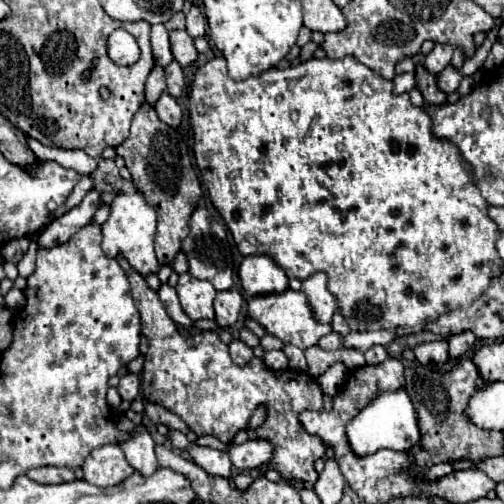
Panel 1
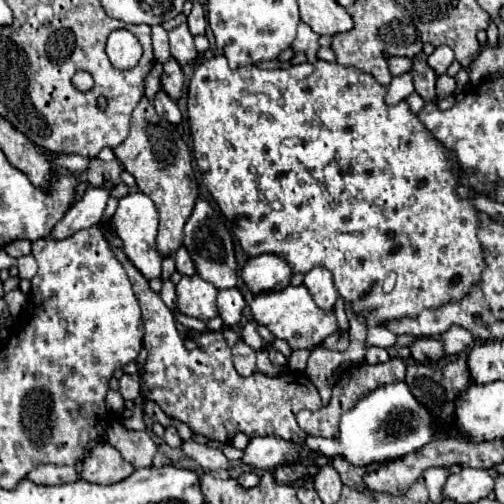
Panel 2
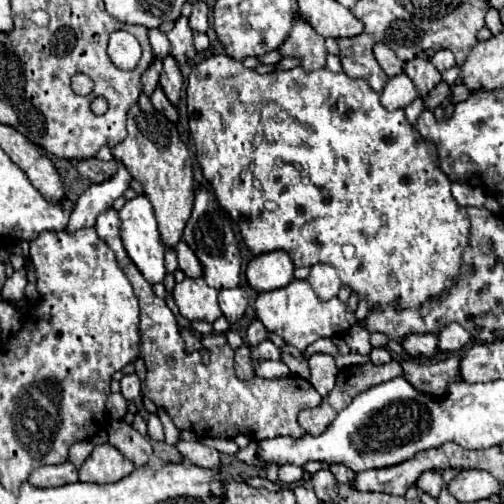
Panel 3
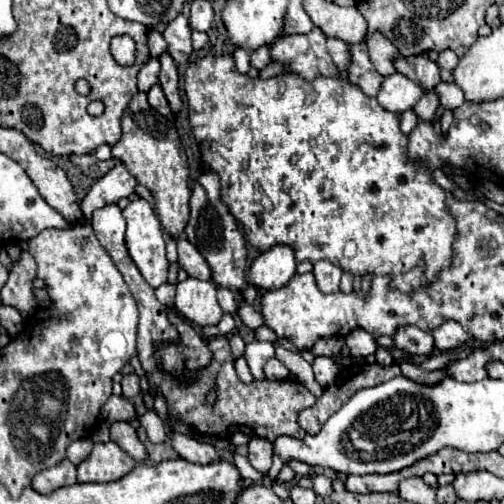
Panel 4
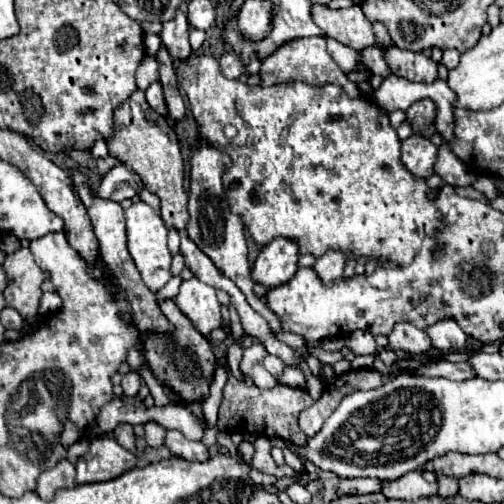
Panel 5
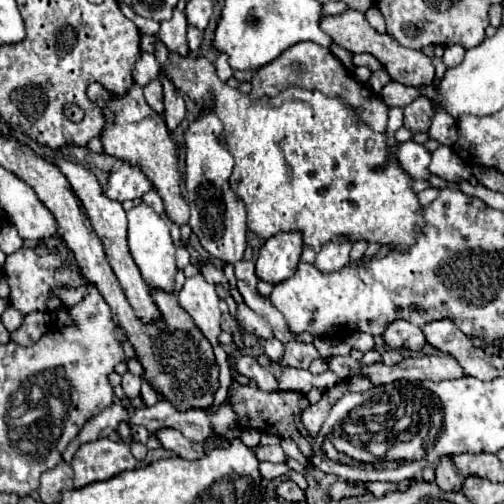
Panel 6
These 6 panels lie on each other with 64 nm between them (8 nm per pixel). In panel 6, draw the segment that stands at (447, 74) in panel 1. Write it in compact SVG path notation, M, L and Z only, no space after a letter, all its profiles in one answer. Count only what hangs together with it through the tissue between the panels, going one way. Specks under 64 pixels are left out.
M426 96L416 98L412 104L404 108L404 126L416 134L416 132L428 132L432 124L434 112L432 112L432 102Z

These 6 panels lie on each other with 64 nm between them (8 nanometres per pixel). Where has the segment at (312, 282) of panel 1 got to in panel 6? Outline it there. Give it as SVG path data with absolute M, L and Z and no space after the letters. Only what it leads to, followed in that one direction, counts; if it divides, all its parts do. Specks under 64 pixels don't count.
M328 242L318 252L314 266L320 268L320 272L336 272L348 264L350 248L352 248L350 242L340 242L340 244Z

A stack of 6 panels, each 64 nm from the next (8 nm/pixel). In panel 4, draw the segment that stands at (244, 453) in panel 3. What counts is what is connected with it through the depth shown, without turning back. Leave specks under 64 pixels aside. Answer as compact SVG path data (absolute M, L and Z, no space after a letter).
M254 436L250 440L250 446L248 446L248 462L258 470L258 472L268 472L270 466L272 466L272 446L268 440L264 438L258 438Z

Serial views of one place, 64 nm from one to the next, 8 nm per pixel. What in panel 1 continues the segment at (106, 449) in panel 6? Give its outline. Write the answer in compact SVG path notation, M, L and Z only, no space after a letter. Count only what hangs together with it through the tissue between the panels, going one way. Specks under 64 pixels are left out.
M104 444L94 448L86 458L82 470L84 480L98 488L116 486L134 474L134 468L126 462L124 452L118 444Z

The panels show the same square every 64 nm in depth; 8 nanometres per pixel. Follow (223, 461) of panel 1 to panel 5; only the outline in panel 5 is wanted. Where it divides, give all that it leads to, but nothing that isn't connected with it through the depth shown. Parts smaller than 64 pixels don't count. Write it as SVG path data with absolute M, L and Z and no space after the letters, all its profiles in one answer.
M168 430L166 432L166 442L164 442L172 454L184 458L184 460L194 460L194 462L204 462L210 458L210 450L202 442L194 442L184 438L178 430Z

